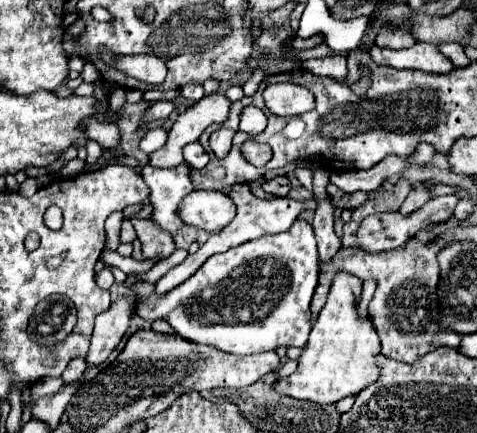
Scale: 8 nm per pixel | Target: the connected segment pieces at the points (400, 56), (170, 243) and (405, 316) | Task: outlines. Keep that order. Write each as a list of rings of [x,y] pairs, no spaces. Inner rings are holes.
[[[416,43],[414,47],[400,49],[400,51],[378,49],[374,45],[370,53],[372,59],[376,59],[376,63],[390,65],[394,69],[414,69],[414,71],[436,73],[436,75],[446,75],[456,69],[454,63],[446,55],[442,55],[438,47],[432,43]]]
[[[136,215],[130,217],[136,235],[142,243],[144,259],[168,259],[176,251],[176,243],[168,231],[160,231],[160,227],[152,227],[150,219],[140,219]]]
[[[412,237],[404,247],[386,251],[384,255],[364,255],[364,251],[356,249],[340,249],[336,257],[330,263],[320,263],[320,283],[316,287],[316,293],[312,297],[312,315],[318,315],[320,309],[326,303],[326,289],[332,285],[332,279],[336,273],[346,271],[350,275],[356,275],[360,281],[374,279],[376,291],[370,301],[370,321],[374,323],[378,335],[382,353],[390,359],[414,363],[426,353],[446,345],[446,347],[460,347],[460,335],[454,331],[440,331],[436,329],[436,319],[430,317],[428,307],[436,301],[436,283],[438,283],[438,261],[436,253],[440,247],[444,247],[448,239],[438,237],[434,241],[422,243],[420,239]],[[432,331],[436,331],[436,339],[432,339]]]

